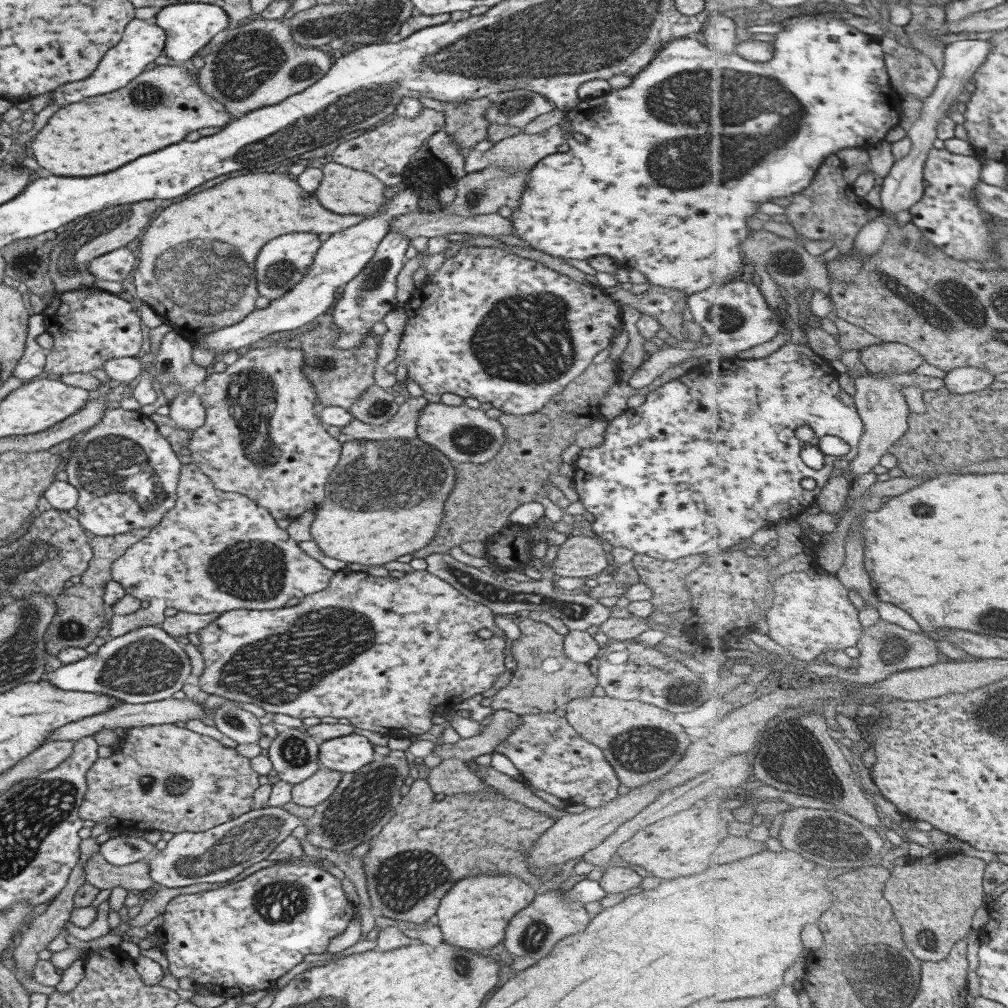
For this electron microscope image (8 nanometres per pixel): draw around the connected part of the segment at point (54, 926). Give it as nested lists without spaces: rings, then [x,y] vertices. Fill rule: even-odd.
[[[89,837],[88,840],[82,839],[80,847],[80,858],[77,860],[76,866],[69,874],[66,886],[55,896],[55,899],[47,906],[44,913],[36,917],[22,932],[22,941],[18,944],[17,948],[13,949],[14,961],[16,962],[16,968],[18,968],[18,974],[16,978],[22,981],[22,984],[26,987],[26,990],[31,994],[32,992],[39,992],[40,994],[52,995],[56,991],[55,986],[44,986],[38,984],[32,977],[24,978],[24,972],[32,972],[34,965],[38,962],[38,953],[45,950],[50,942],[54,942],[54,939],[64,928],[64,924],[69,920],[72,909],[74,908],[74,894],[76,890],[87,882],[85,875],[85,862],[91,859],[93,854],[99,852],[99,844],[95,838]]]

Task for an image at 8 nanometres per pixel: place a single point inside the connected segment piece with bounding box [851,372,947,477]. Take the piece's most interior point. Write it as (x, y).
(881, 402)

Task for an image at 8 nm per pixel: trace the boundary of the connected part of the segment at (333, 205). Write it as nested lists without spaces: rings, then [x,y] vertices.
[[[334,161],[320,166],[323,172],[323,178],[320,181],[320,186],[315,191],[314,195],[324,209],[334,213],[348,216],[375,216],[380,208],[385,208],[386,192],[385,184],[369,172],[356,170],[349,166],[342,166]]]

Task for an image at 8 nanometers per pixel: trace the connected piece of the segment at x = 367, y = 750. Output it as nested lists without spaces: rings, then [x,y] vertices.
[[[355,733],[332,738],[319,746],[322,768],[341,773],[356,772],[376,757],[374,746],[368,739]]]

